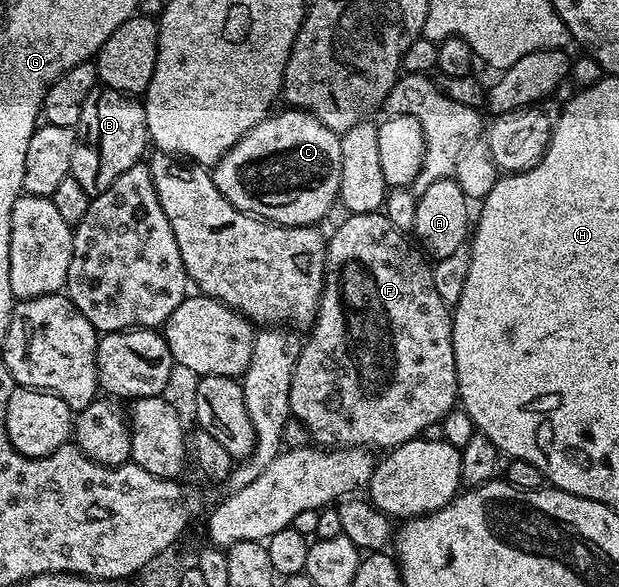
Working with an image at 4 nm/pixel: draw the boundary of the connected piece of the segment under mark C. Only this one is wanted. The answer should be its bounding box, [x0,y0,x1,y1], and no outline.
[212,107,341,226]

